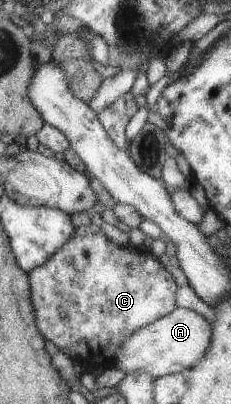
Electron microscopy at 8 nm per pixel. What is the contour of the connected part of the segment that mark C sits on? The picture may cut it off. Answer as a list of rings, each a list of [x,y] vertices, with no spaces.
[[[91,223],[86,226],[82,225],[74,228],[71,238],[64,246],[60,247],[58,251],[55,251],[42,265],[34,266],[34,269],[31,269],[27,274],[29,277],[30,295],[32,295],[32,297],[30,297],[30,299],[32,299],[32,309],[34,309],[34,313],[36,313],[36,327],[38,327],[40,335],[42,335],[42,337],[46,335],[46,341],[52,341],[59,349],[58,351],[62,351],[67,357],[75,356],[76,359],[80,360],[87,374],[87,380],[90,379],[91,373],[98,373],[98,371],[100,372],[113,367],[112,360],[117,349],[130,334],[138,328],[142,328],[150,322],[157,320],[159,317],[170,313],[170,311],[176,307],[174,304],[176,283],[170,273],[160,265],[160,262],[152,254],[149,254],[149,251],[141,251],[130,245],[118,246],[112,241],[109,241],[104,234],[102,234],[98,226]]]

